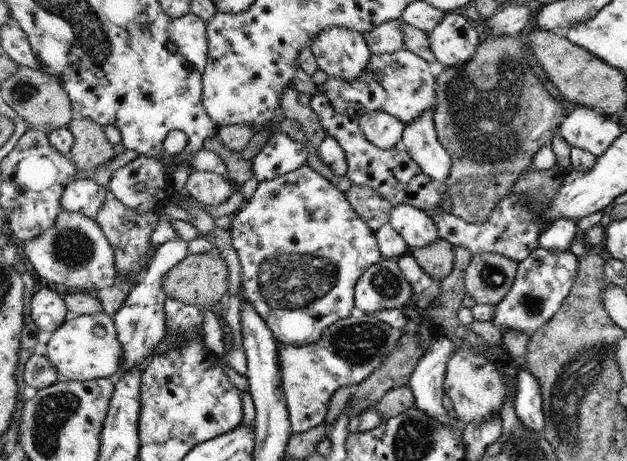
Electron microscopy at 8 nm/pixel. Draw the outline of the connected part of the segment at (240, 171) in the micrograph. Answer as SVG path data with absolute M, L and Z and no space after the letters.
M218 136L206 139L203 143L203 149L213 151L216 155L220 156L220 159L224 161L227 167L227 178L231 180L237 189L252 178L252 162L242 159L241 153L234 153L234 151L230 151L230 149L226 149L226 147L220 143Z

